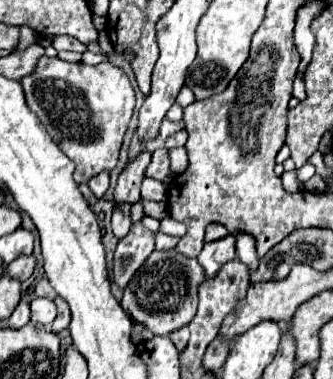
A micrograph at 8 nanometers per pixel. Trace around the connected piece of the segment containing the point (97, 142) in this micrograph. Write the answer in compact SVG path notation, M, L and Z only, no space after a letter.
M42 56L30 76L20 80L28 108L46 126L46 132L58 140L58 146L76 164L74 180L86 184L104 170L112 170L118 162L122 140L134 110L134 88L122 68L112 62L86 66L70 64L60 58Z

